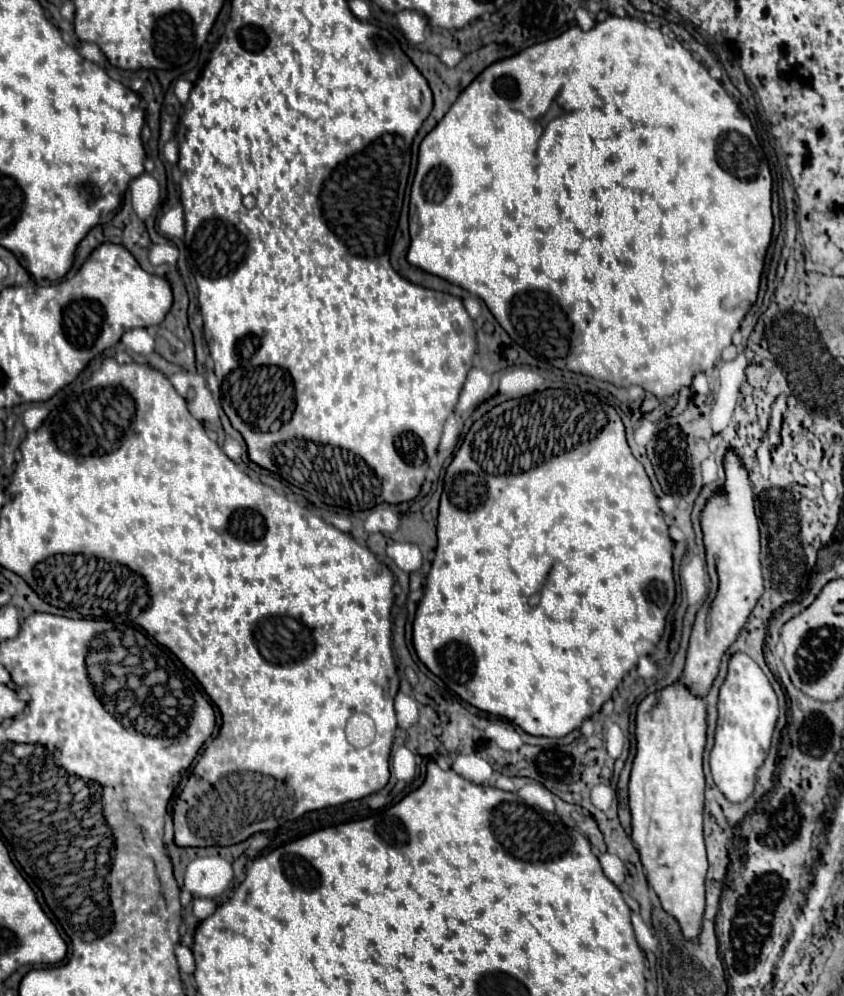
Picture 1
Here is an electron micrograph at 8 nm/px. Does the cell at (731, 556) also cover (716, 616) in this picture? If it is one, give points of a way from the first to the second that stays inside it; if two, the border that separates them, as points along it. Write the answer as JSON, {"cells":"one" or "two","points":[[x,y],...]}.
{"cells":"one","points":[[732,587]]}

